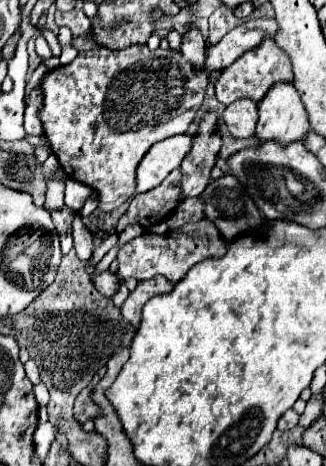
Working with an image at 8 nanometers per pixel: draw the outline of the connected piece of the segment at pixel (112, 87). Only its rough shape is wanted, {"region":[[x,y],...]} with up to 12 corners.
{"region":[[245,20],[205,72],[145,44],[47,72],[39,118],[103,212],[135,194],[223,70],[275,34]]}

